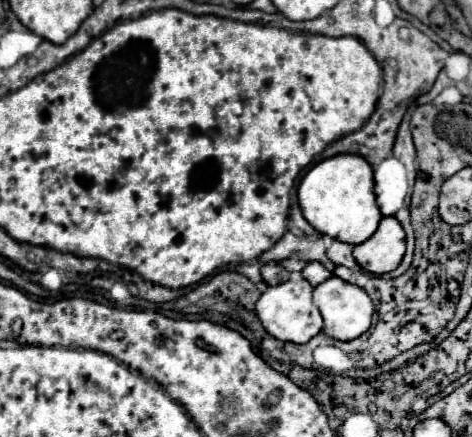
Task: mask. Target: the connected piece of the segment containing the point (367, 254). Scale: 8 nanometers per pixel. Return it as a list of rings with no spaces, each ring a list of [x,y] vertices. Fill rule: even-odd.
[[[391,216],[383,218],[377,232],[353,248],[357,264],[371,274],[387,274],[395,270],[405,254],[405,232]]]

